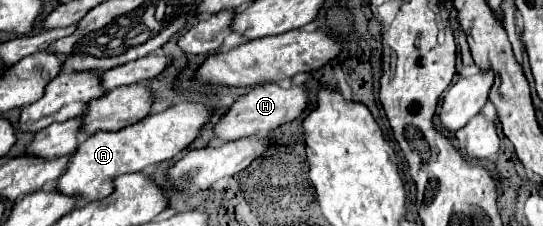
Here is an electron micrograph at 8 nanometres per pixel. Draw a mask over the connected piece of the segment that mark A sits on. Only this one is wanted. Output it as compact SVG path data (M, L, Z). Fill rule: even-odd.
M184 102L170 106L164 112L150 114L144 120L116 132L100 130L98 134L86 138L70 156L68 168L56 180L56 190L76 200L84 200L84 204L100 200L112 192L112 178L120 174L140 172L146 166L174 158L198 136L202 124L208 122L208 116L210 116L210 108L202 104Z

